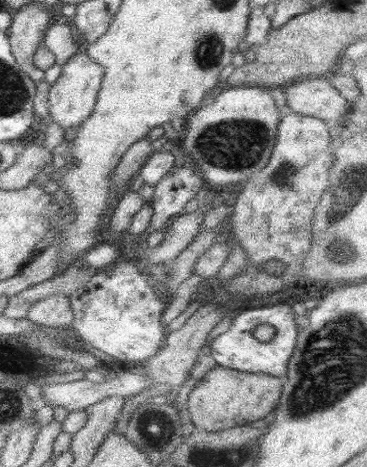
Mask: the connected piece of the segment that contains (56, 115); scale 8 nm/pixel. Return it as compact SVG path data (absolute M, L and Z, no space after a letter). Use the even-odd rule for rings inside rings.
M82 50L75 53L72 58L62 65L59 78L51 85L48 93L48 122L59 124L65 132L69 128L79 126L84 120L87 120L93 113L97 94L101 88L103 80L103 66L99 66L97 62L93 62L93 58L89 58Z

